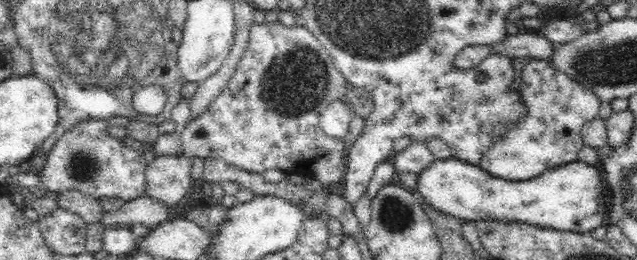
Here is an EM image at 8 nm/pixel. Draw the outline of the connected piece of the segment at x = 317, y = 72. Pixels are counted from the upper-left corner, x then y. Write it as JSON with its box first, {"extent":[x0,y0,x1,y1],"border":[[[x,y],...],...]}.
{"extent":[181,23,351,188],"border":[[[276,23],[250,24],[248,46],[236,64],[233,75],[218,96],[209,102],[204,113],[190,119],[181,127],[182,151],[187,158],[220,158],[241,170],[261,174],[267,170],[282,170],[288,175],[302,175],[318,180],[323,188],[341,183],[346,170],[344,138],[330,137],[324,133],[319,116],[335,100],[344,99],[351,88],[349,82],[333,63],[328,51],[306,28],[286,27]]]}

